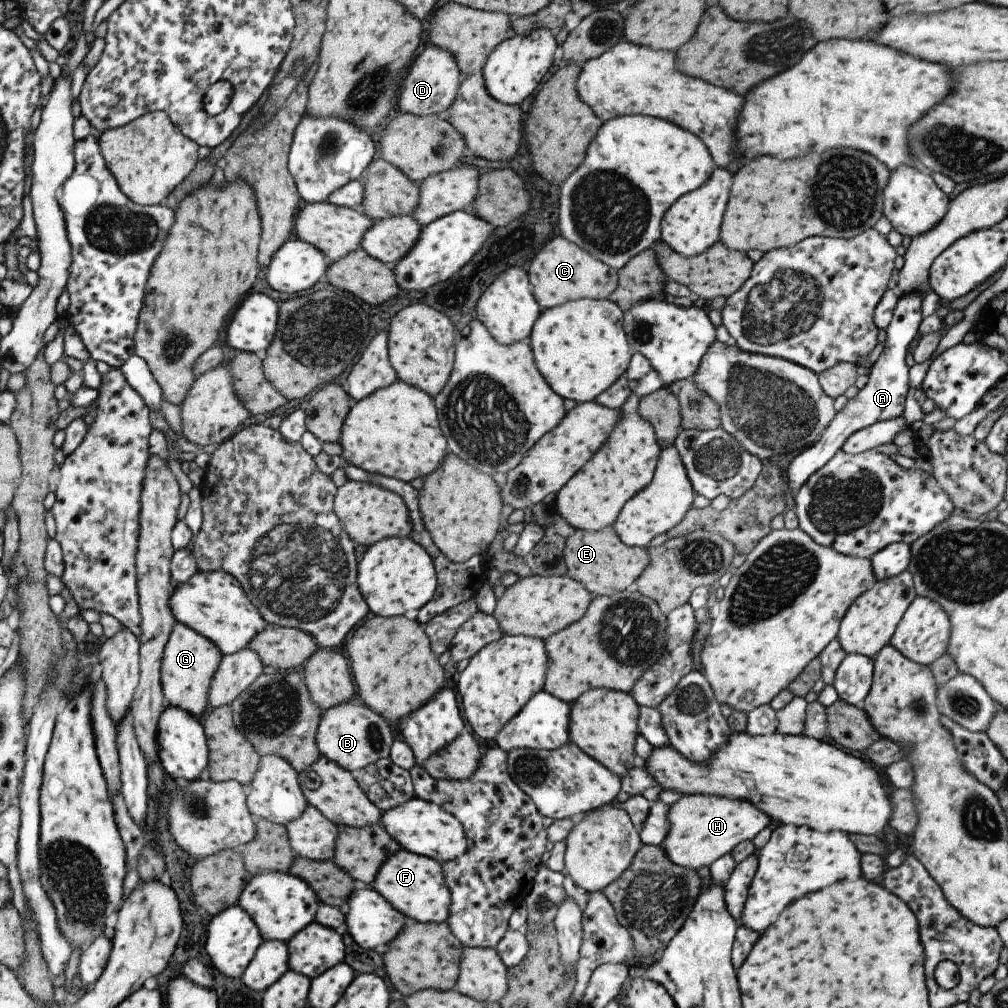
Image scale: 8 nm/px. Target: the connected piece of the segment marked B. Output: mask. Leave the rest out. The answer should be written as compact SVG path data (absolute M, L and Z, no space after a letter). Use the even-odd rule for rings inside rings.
M351 699L322 711L315 733L315 744L320 756L349 772L388 758L390 744L393 742L393 734L386 720L369 707L354 704Z

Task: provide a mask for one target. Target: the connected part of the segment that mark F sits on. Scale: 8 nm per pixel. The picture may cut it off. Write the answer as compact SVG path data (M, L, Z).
M403 849L385 857L372 880L372 889L408 921L418 923L445 923L448 915L449 893L445 886L440 863Z

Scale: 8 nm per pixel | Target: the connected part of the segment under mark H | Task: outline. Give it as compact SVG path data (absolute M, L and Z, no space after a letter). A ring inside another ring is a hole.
M681 795L668 806L666 833L658 846L670 863L695 871L699 866L708 867L714 860L729 853L736 844L752 840L762 828L771 825L768 816L746 801L717 795Z

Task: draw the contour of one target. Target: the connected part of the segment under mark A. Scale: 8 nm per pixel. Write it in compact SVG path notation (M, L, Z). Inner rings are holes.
M908 293L901 295L896 300L896 305L885 328L885 342L883 351L872 364L868 375L868 381L858 390L852 399L840 411L836 411L829 424L823 429L819 440L808 449L804 449L793 457L787 467L788 486L791 490L797 490L814 472L817 472L834 454L841 448L845 439L855 431L868 427L877 421L886 421L901 416L905 394L909 392L907 383L907 369L905 365L905 353L909 344L918 334L918 326L921 320L920 302L923 295Z

